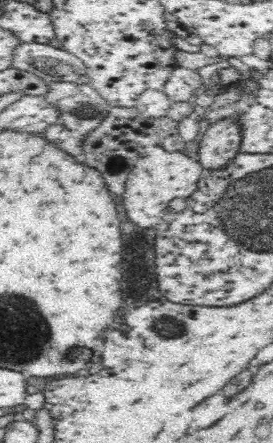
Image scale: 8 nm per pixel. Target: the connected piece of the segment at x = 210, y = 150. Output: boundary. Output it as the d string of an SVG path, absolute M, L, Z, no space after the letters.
M233 119L210 123L198 142L198 163L208 171L221 169L239 152L242 127Z

